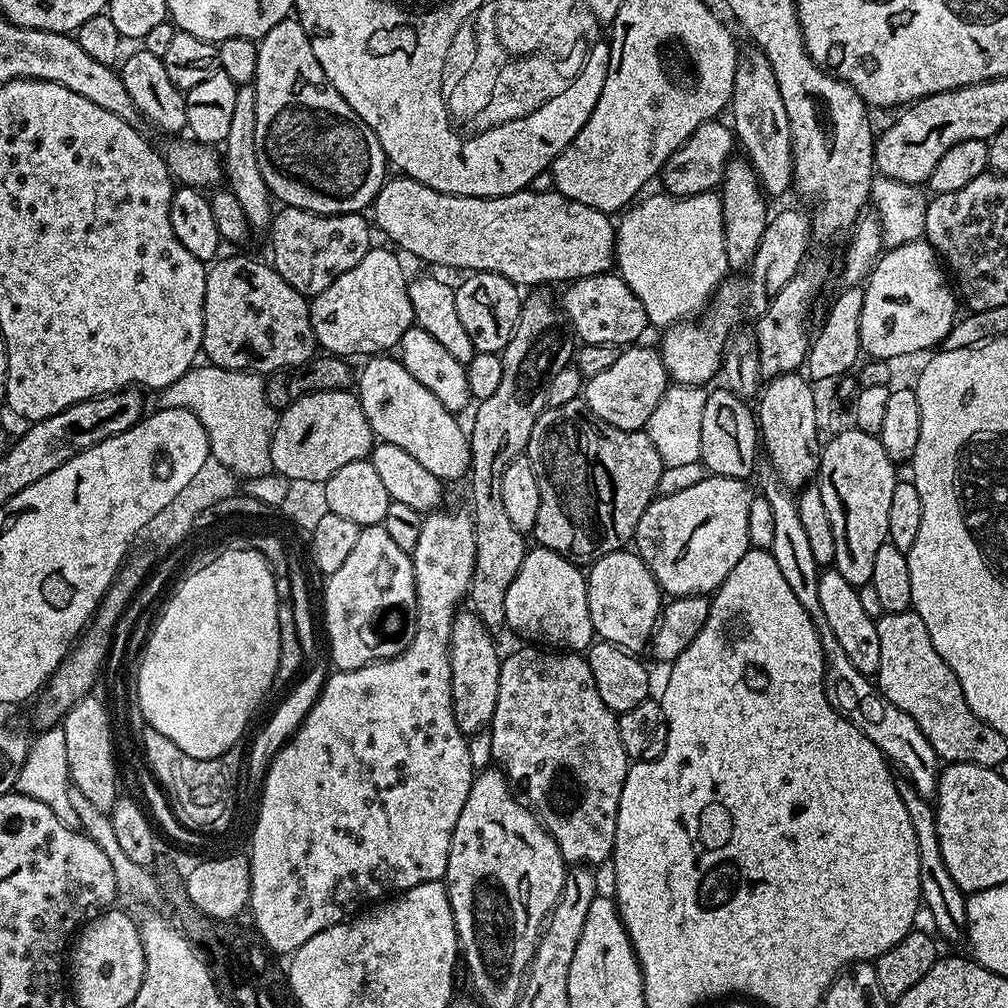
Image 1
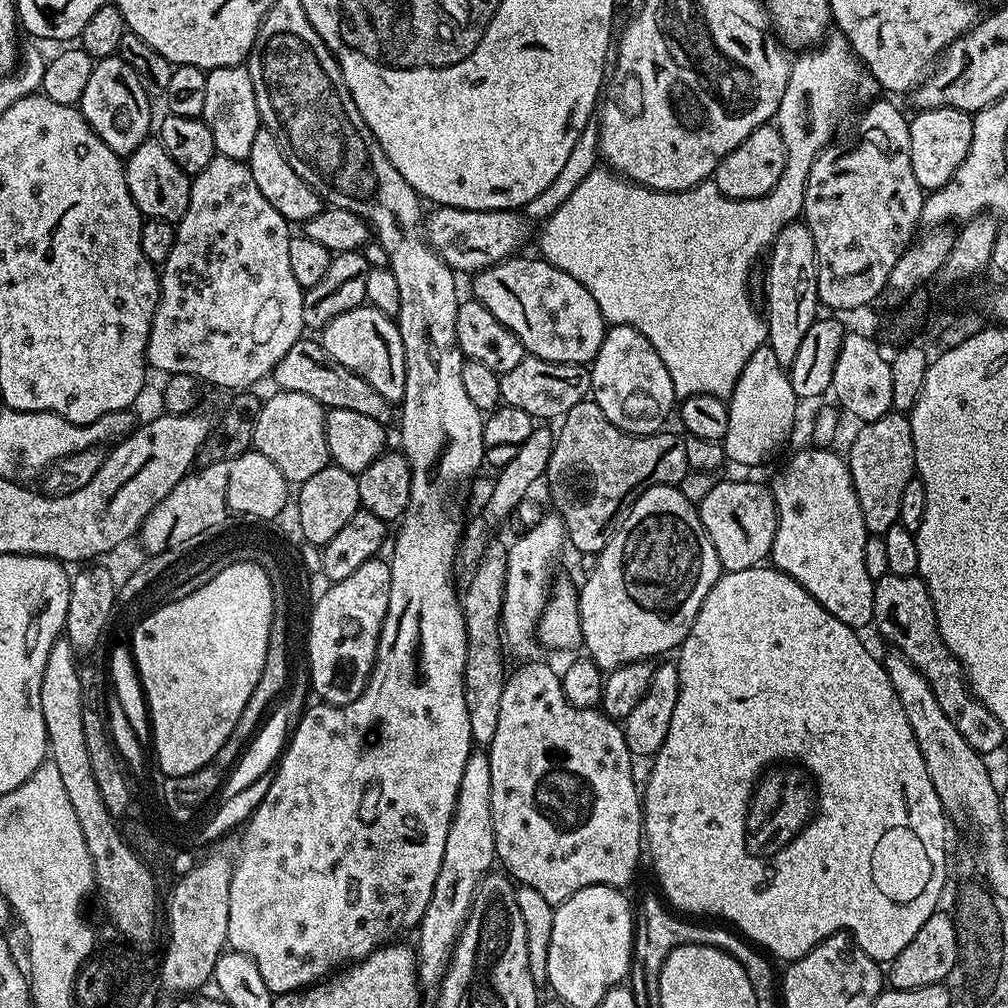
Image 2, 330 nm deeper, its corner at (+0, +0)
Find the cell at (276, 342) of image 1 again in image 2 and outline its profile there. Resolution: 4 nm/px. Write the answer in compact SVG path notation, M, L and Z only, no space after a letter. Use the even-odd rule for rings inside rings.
M301 338L286 350L286 358L278 362L278 366L273 369L271 379L276 380L275 387L281 392L297 392L298 394L310 394L319 404L324 405L325 409L337 408L338 410L355 410L358 414L366 414L366 418L374 418L378 423L387 425L388 419L393 419L393 405L370 382L366 382L358 374L346 370L338 362L326 354L324 345L319 339Z

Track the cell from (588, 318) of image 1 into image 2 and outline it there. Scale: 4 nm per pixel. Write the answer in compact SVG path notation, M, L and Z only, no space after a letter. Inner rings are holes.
M511 256L492 267L486 267L473 275L473 299L486 306L494 318L510 329L525 351L544 361L566 362L567 364L588 364L597 356L608 329L607 321L590 292L577 279L565 271L560 271L543 258L522 258Z

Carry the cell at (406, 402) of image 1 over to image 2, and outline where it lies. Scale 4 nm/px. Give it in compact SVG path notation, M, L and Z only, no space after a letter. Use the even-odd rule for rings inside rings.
M371 306L346 310L346 314L338 314L338 318L334 318L324 327L318 339L334 362L346 366L346 370L370 382L370 386L374 386L374 390L378 390L382 398L390 402L404 399L406 358L402 350L400 327L393 317L382 314L382 310Z

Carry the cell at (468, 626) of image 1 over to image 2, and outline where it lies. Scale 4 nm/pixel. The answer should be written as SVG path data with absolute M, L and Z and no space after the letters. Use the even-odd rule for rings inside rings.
M473 750L466 758L466 770L462 770L462 786L458 786L456 809L446 834L446 851L442 854L442 866L430 894L430 902L418 925L420 941L414 944L416 972L425 989L435 989L444 979L452 948L460 936L462 926L472 908L472 899L480 885L480 879L493 871L497 859L494 842L494 822L490 810L490 762L484 750Z

